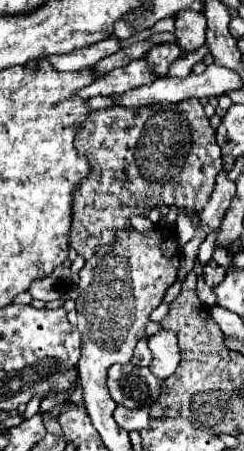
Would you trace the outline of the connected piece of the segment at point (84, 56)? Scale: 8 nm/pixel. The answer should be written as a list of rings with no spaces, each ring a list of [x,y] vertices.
[[[111,36],[111,38],[101,40],[93,46],[77,48],[67,54],[51,54],[51,56],[45,56],[43,60],[47,60],[59,72],[73,72],[73,70],[83,70],[87,66],[97,64],[101,58],[115,54],[119,48],[121,48],[119,40],[115,36]]]

